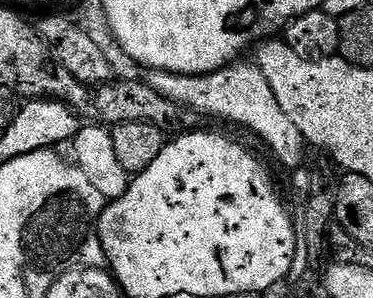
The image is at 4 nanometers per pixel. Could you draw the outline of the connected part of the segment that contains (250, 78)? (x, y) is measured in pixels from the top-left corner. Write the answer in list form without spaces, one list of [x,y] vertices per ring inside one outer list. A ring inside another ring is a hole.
[[[233,61],[228,66],[209,75],[175,75],[169,71],[152,71],[146,82],[162,97],[179,103],[181,108],[191,109],[199,116],[217,115],[228,123],[241,123],[249,127],[274,154],[284,167],[296,167],[304,159],[306,144],[304,135],[298,133],[298,125],[286,117],[266,73],[255,62]]]

